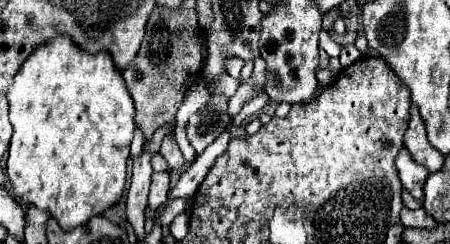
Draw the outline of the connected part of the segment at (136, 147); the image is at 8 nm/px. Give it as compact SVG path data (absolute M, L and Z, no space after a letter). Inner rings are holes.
M136 127L134 130L134 137L131 143L130 156L127 161L127 169L132 169L133 159L135 159L135 157L137 157L141 153L143 144L144 137L142 131L138 127Z

